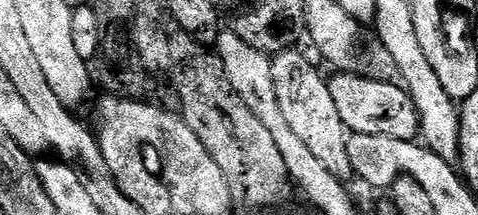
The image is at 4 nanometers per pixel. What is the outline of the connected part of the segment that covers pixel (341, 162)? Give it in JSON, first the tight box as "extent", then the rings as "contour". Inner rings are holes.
{"extent":[271,50,355,182],"contour":[[[299,50],[278,53],[271,61],[271,70],[276,84],[277,103],[290,129],[305,142],[310,153],[325,166],[331,176],[336,176],[342,182],[352,179],[355,171],[349,162],[349,133],[341,122],[341,113],[333,102],[333,94],[329,94],[328,77],[322,76]]]}

